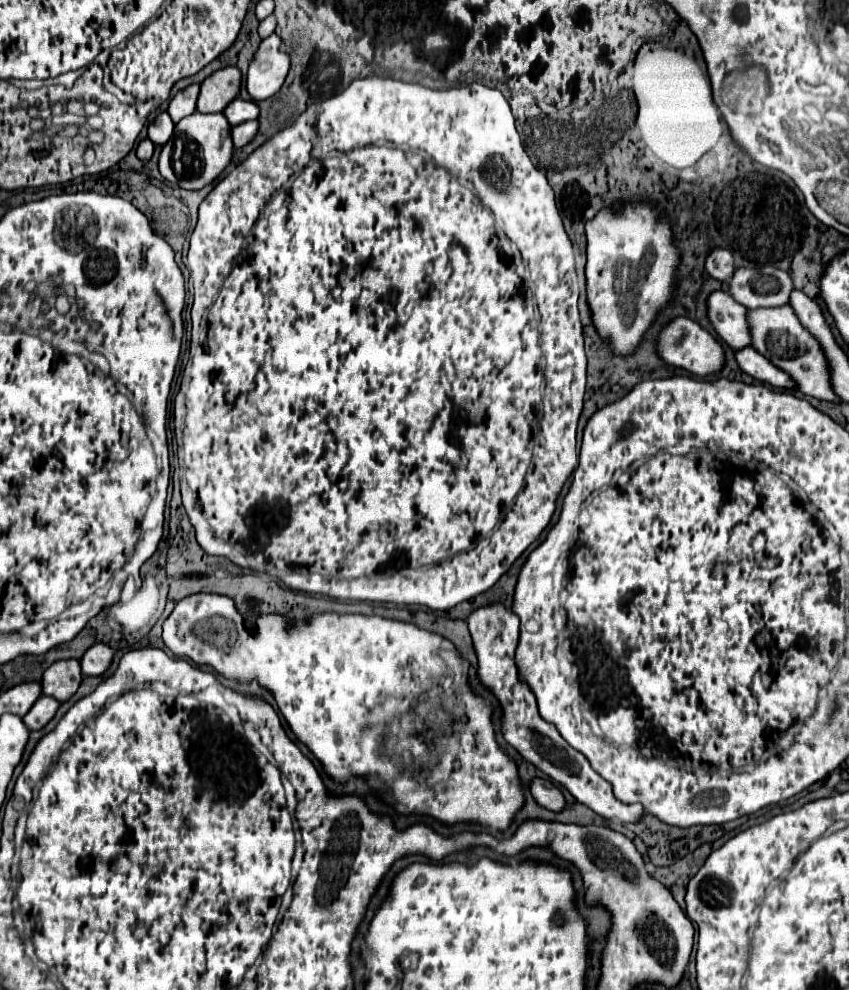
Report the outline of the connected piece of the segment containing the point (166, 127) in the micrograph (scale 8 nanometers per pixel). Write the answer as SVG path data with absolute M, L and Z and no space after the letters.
M161 112L151 124L149 124L149 140L153 144L165 144L173 134L173 120L167 112Z

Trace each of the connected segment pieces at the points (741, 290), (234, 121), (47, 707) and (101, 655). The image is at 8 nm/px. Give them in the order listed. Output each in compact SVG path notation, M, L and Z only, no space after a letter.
M739 266L727 284L731 296L745 308L783 306L789 302L789 292L793 290L791 278L775 266Z
M235 98L227 104L227 108L223 110L225 118L229 120L231 126L237 126L241 122L247 122L247 120L255 120L259 116L259 108L255 102L251 100L241 100L241 98Z
M41 696L35 706L31 706L31 710L23 716L23 722L29 730L41 730L57 712L59 702L55 698L49 696Z
M93 644L79 660L83 676L101 676L109 668L111 658L113 650L107 644Z

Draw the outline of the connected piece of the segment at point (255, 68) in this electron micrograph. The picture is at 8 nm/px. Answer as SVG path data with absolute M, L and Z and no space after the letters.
M271 34L269 38L261 40L249 64L247 70L249 96L255 102L267 100L281 88L287 72L289 72L289 56L281 52L281 38L277 34Z

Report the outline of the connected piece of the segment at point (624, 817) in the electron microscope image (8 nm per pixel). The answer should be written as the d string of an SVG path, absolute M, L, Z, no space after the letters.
M491 604L477 608L467 618L469 632L473 636L473 648L477 654L477 676L481 684L493 692L493 696L499 700L503 716L501 716L501 732L503 738L535 768L539 768L543 774L547 774L551 780L565 786L581 804L589 806L593 812L597 812L603 818L617 818L619 822L637 822L645 812L639 804L625 804L619 798L615 798L611 784L603 780L587 762L587 758L571 748L557 728L549 722L545 722L539 716L537 702L533 692L527 684L519 682L517 678L517 666L515 666L515 648L519 640L519 618L507 610L503 604Z

